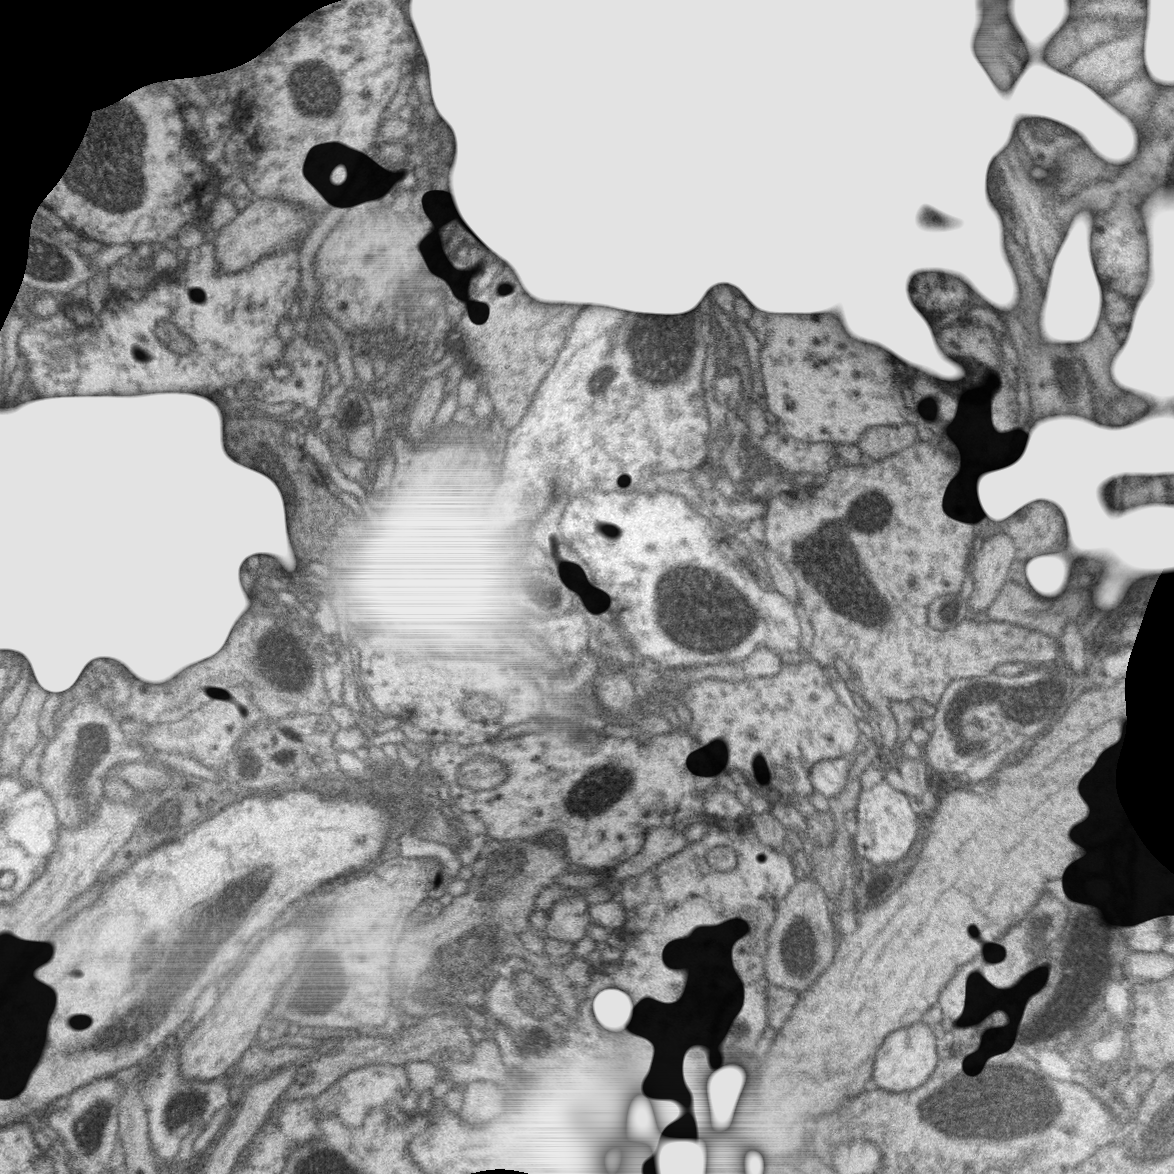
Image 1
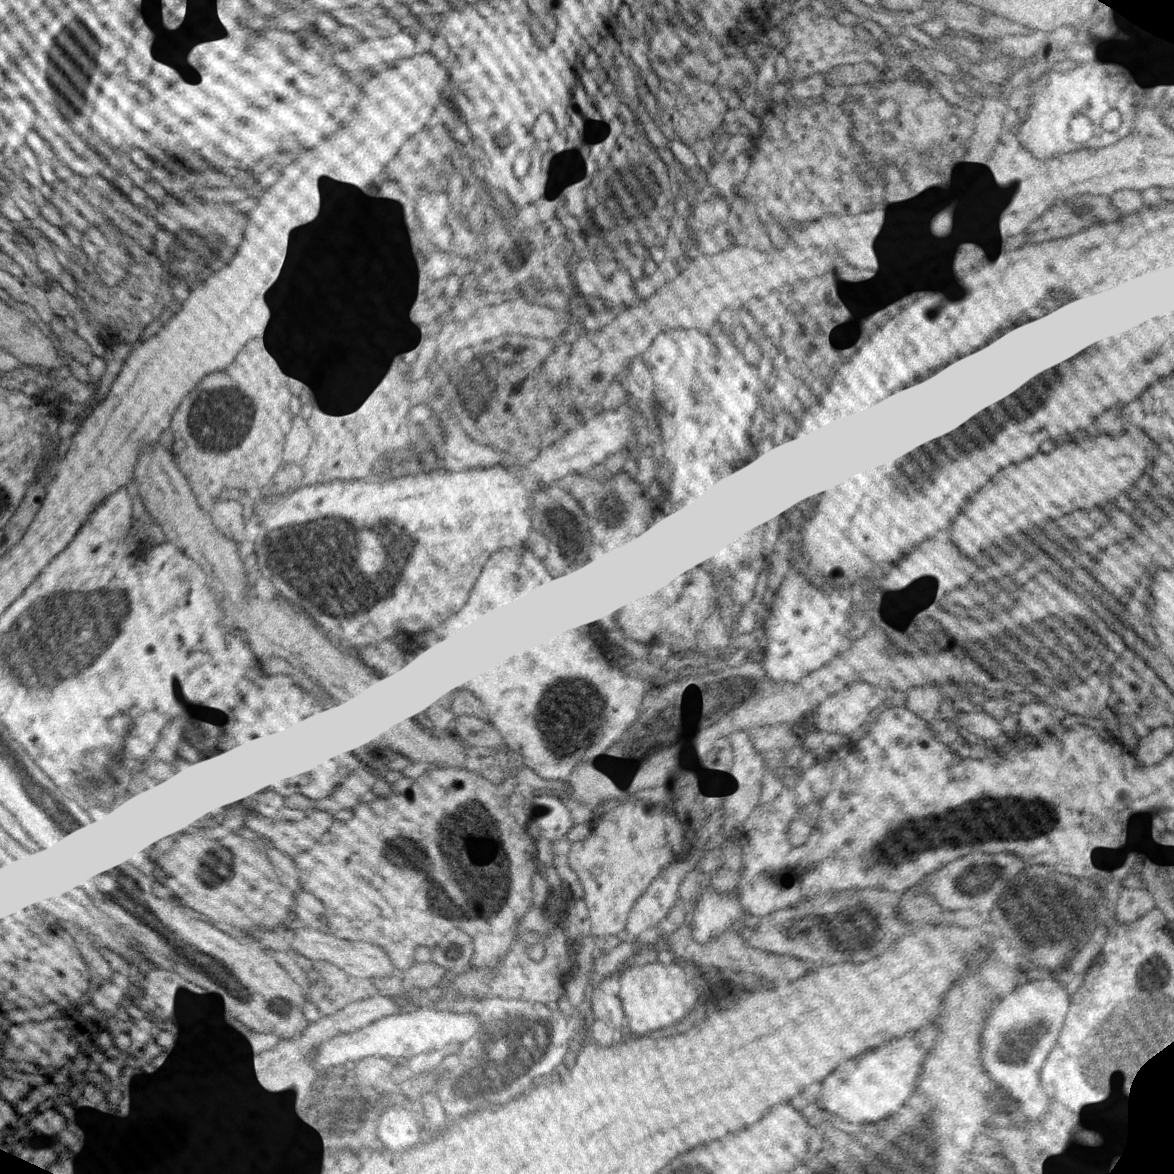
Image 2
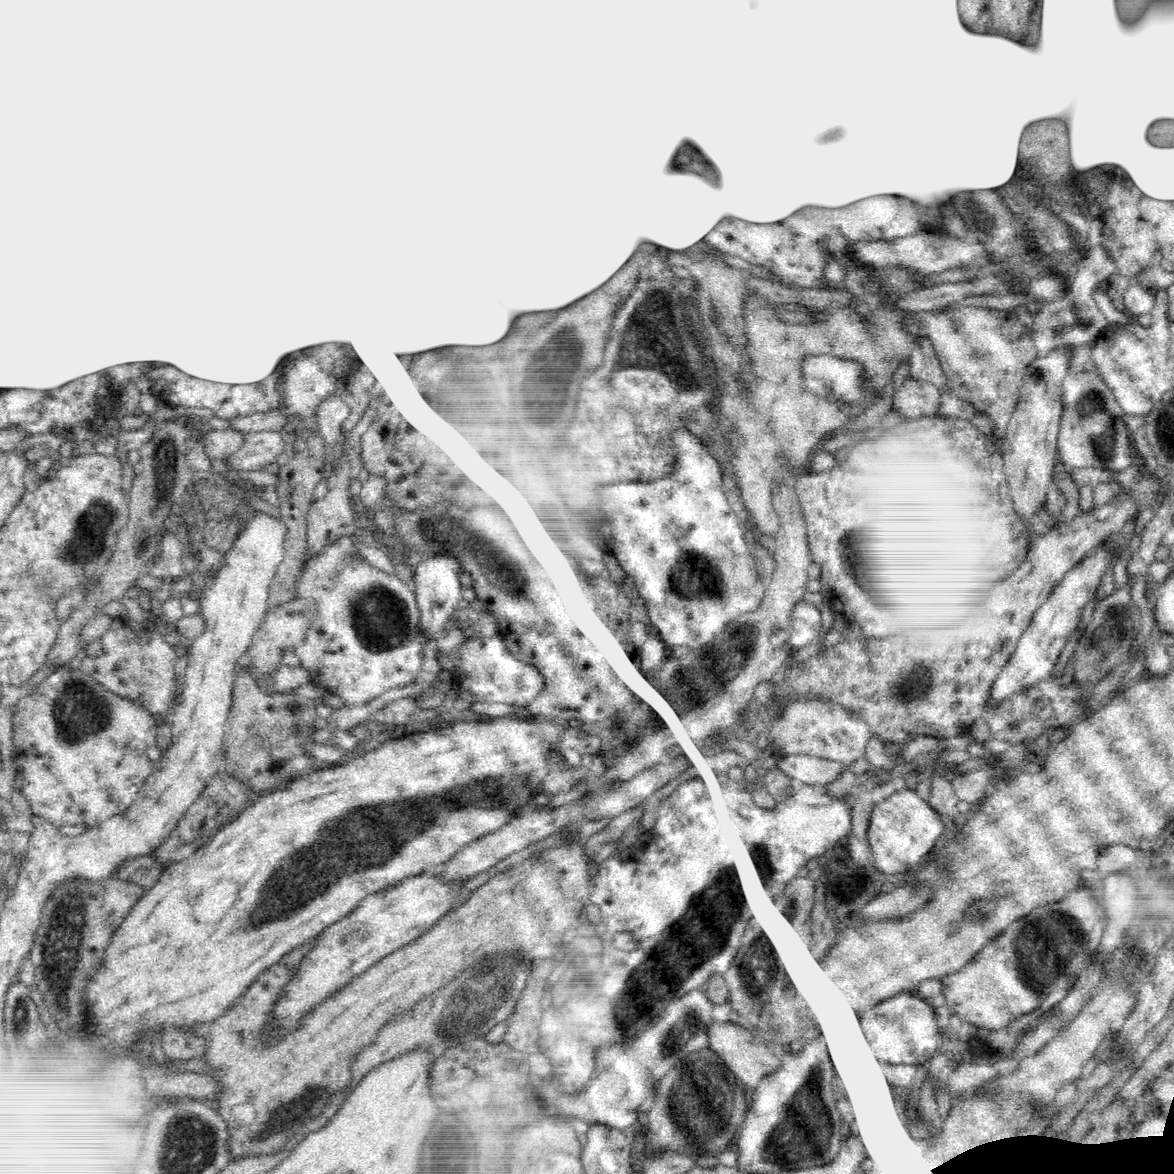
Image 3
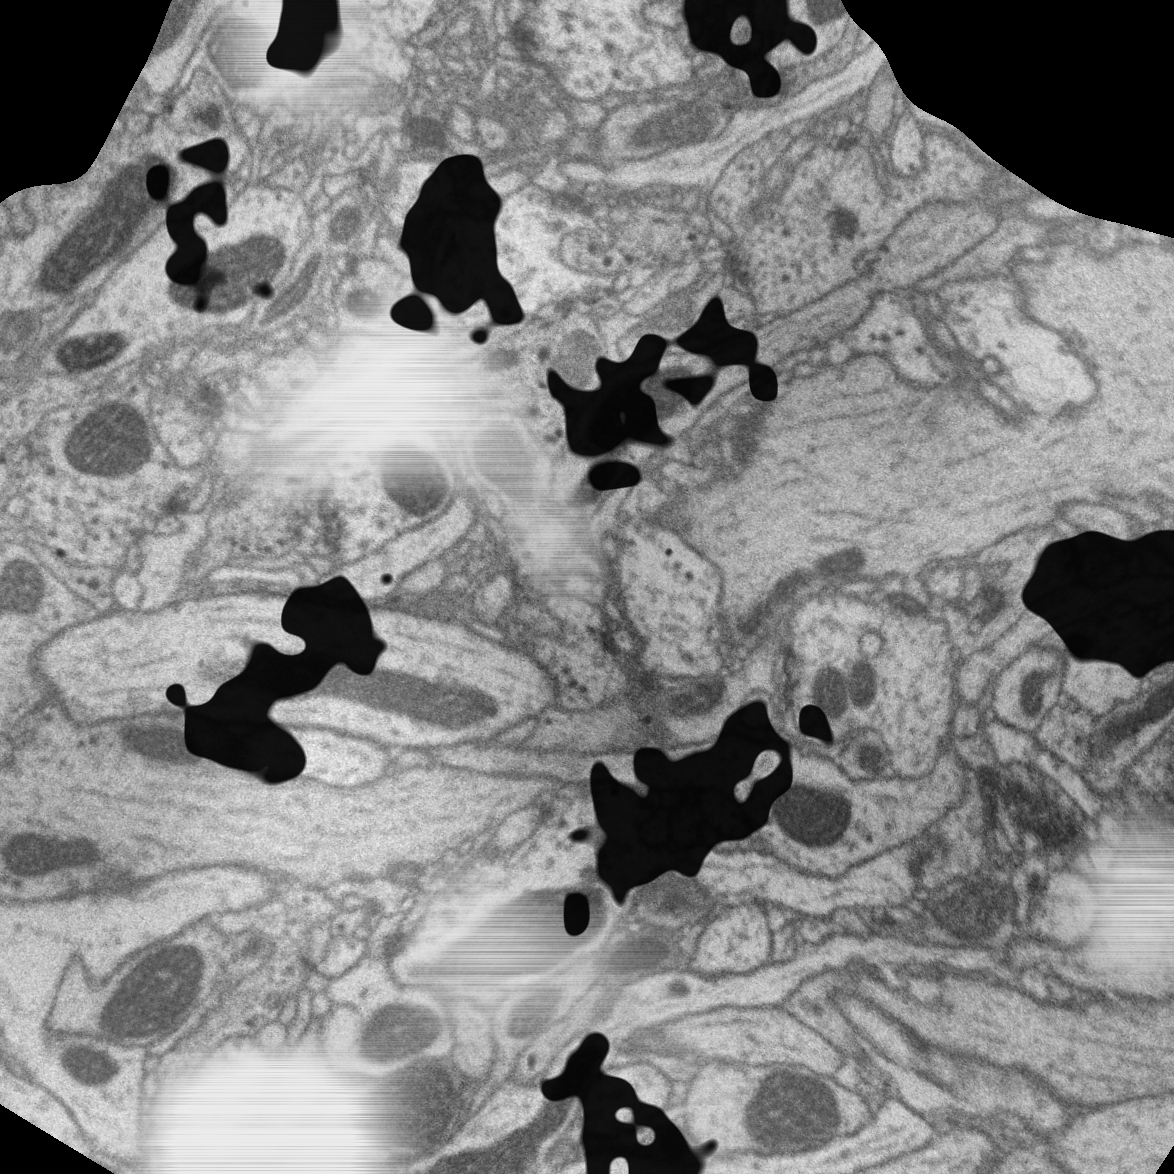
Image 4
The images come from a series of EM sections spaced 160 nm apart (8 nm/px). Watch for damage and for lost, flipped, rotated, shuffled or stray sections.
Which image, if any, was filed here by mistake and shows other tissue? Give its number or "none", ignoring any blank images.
none

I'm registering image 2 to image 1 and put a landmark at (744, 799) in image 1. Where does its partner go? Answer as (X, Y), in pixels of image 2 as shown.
(728, 827)

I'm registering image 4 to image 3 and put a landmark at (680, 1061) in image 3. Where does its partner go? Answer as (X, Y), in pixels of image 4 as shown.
(421, 1048)

